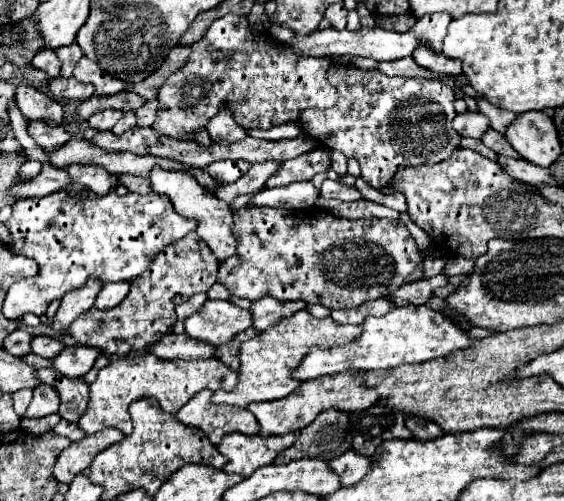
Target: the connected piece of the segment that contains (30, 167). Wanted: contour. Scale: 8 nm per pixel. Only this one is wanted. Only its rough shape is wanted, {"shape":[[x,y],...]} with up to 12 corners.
{"shape":[[25,161],[19,179],[29,179],[41,171],[39,161]]}

